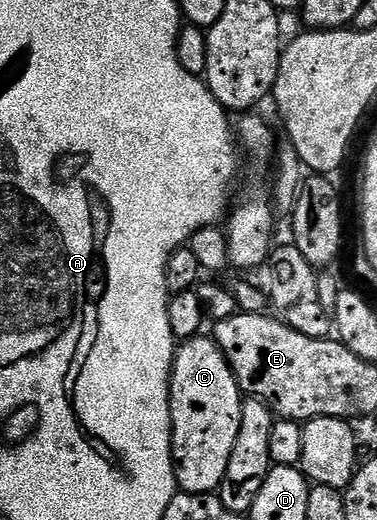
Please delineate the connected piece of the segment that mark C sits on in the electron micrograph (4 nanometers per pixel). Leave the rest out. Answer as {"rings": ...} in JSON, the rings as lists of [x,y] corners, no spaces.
{"rings":[[[199,336],[197,338],[187,338],[177,347],[174,356],[174,368],[170,371],[170,429],[172,431],[172,441],[170,452],[174,456],[174,481],[179,491],[187,494],[214,494],[224,480],[224,472],[228,472],[228,456],[232,456],[232,444],[236,444],[236,432],[240,432],[240,416],[242,415],[242,404],[244,395],[238,386],[236,376],[224,356],[224,352],[210,336]]]}

